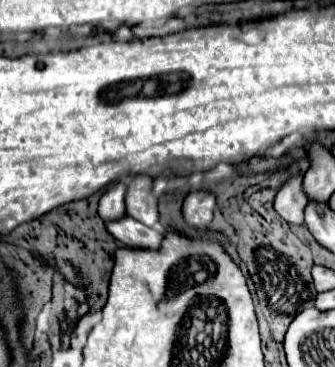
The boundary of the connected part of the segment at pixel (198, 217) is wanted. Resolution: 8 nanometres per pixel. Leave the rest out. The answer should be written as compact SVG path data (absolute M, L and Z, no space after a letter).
M191 191L183 205L183 217L193 227L207 227L213 219L213 209L217 201L211 191Z

